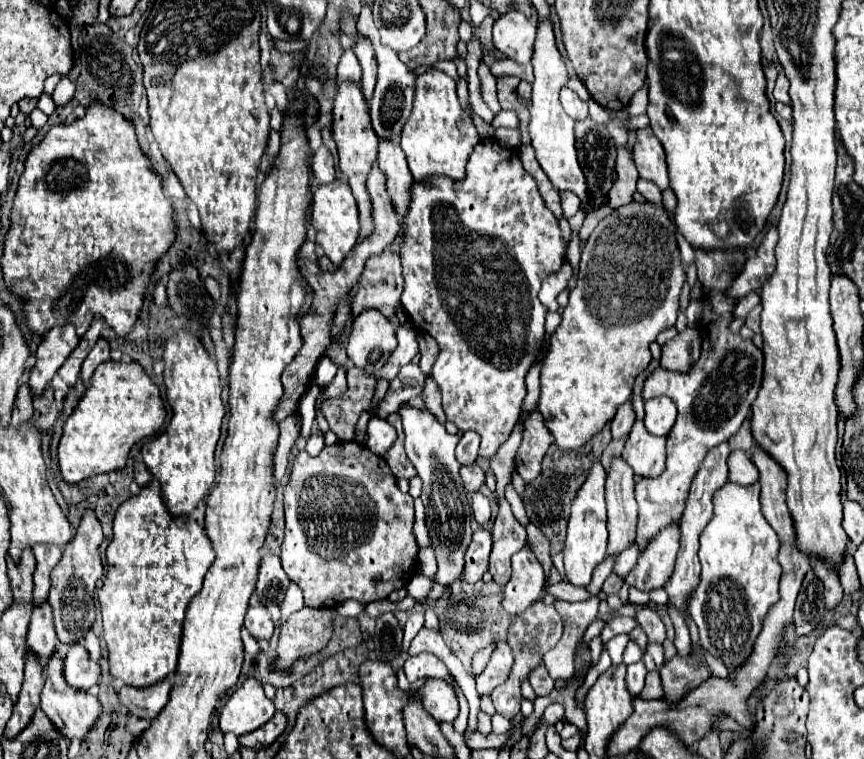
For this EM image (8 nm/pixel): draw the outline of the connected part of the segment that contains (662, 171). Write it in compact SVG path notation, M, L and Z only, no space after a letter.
M649 126L637 130L637 142L633 146L633 158L635 158L635 166L637 166L641 178L655 182L661 190L669 186L665 150Z

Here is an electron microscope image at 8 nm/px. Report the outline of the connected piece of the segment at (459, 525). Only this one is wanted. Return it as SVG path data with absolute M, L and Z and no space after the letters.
M401 406L399 414L403 418L407 458L415 466L419 478L423 480L421 500L425 504L425 524L429 528L431 548L435 550L437 558L435 582L451 586L463 574L465 552L471 544L471 506L463 482L459 478L461 464L455 460L455 446L459 442L459 436L449 434L431 412Z

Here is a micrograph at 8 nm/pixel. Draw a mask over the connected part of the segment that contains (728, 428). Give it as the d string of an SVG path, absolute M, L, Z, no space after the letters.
M695 250L697 256L697 276L705 290L709 290L709 298L703 304L703 320L699 324L699 332L703 338L701 358L689 370L689 374L669 372L665 368L657 368L647 380L643 388L643 398L669 396L677 410L677 422L667 436L667 468L657 478L641 478L637 488L637 504L639 504L639 520L637 520L637 544L639 552L643 552L647 540L655 536L665 524L679 520L685 508L685 498L689 494L691 478L695 478L695 470L699 470L707 452L721 442L727 442L741 428L743 420L751 412L751 404L757 398L763 378L763 354L753 346L751 340L743 340L739 334L729 332L729 324L733 320L735 302L723 296L723 290L729 282L735 280L737 272L743 268L747 256L745 252L705 252Z

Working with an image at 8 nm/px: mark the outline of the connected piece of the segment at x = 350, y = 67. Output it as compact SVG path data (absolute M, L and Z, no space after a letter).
M345 50L339 64L337 64L337 84L341 82L355 82L361 86L361 66L353 50Z

